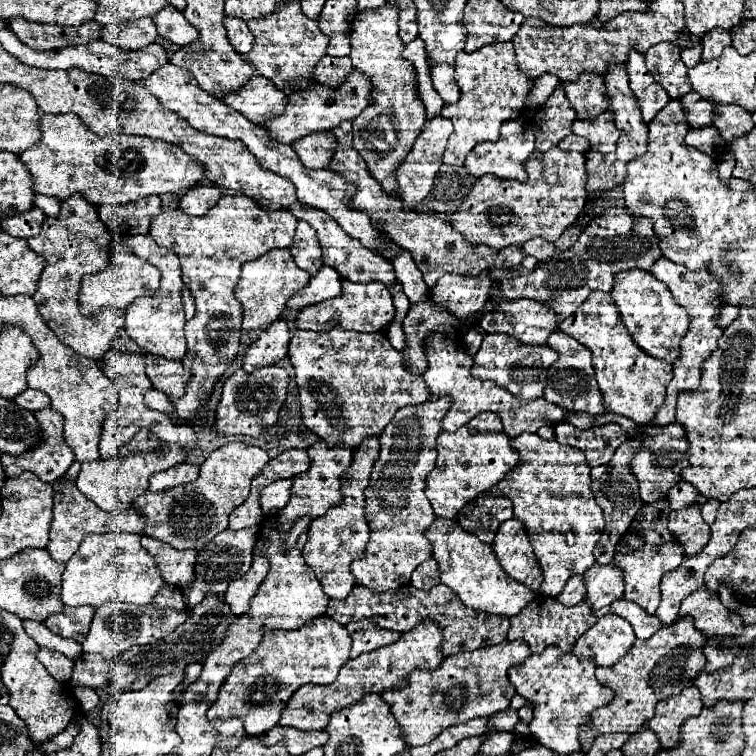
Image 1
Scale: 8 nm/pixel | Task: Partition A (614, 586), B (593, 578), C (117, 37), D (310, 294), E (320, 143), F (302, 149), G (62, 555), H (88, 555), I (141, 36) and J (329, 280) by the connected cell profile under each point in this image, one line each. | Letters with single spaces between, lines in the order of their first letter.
A B
C I
D J
E F
G
H

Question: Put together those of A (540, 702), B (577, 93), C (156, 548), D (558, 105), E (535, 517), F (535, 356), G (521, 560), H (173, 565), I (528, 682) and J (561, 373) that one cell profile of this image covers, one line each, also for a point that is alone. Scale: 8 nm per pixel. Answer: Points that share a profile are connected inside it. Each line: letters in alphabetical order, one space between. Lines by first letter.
A I
B
C H
D
E
F
G
J

